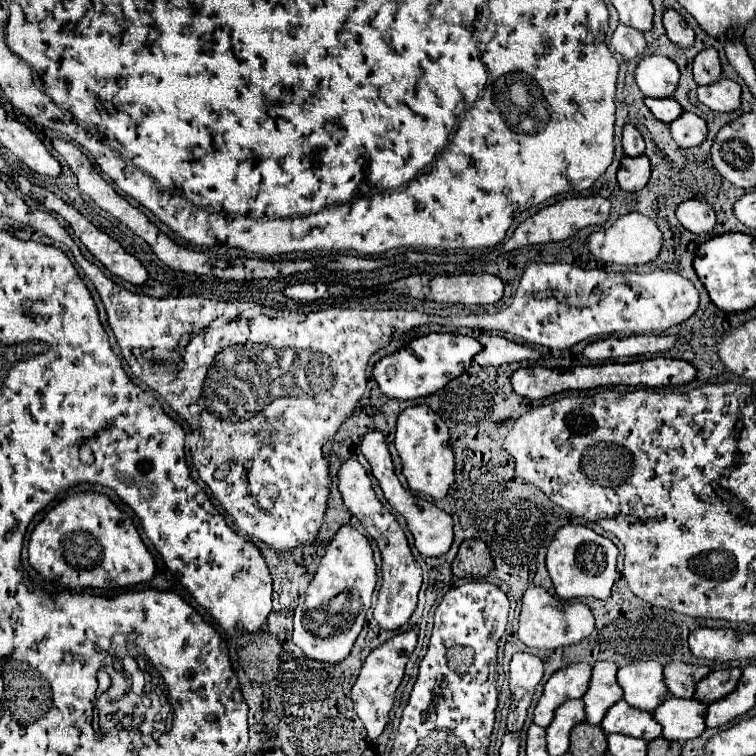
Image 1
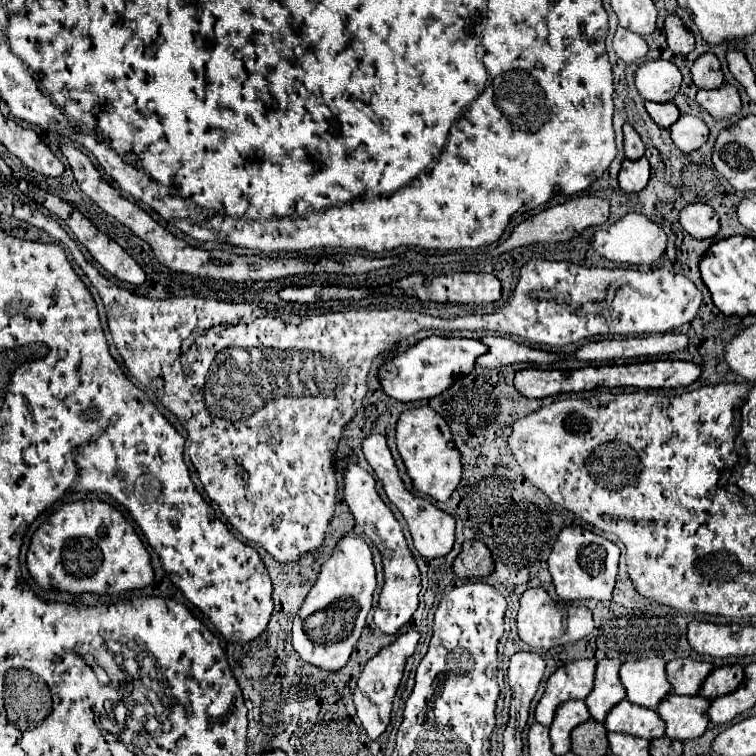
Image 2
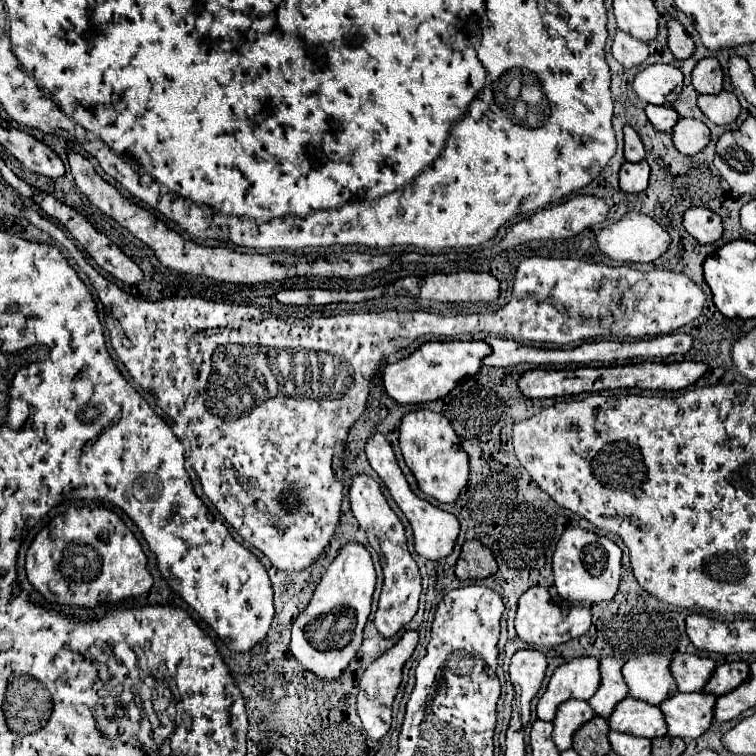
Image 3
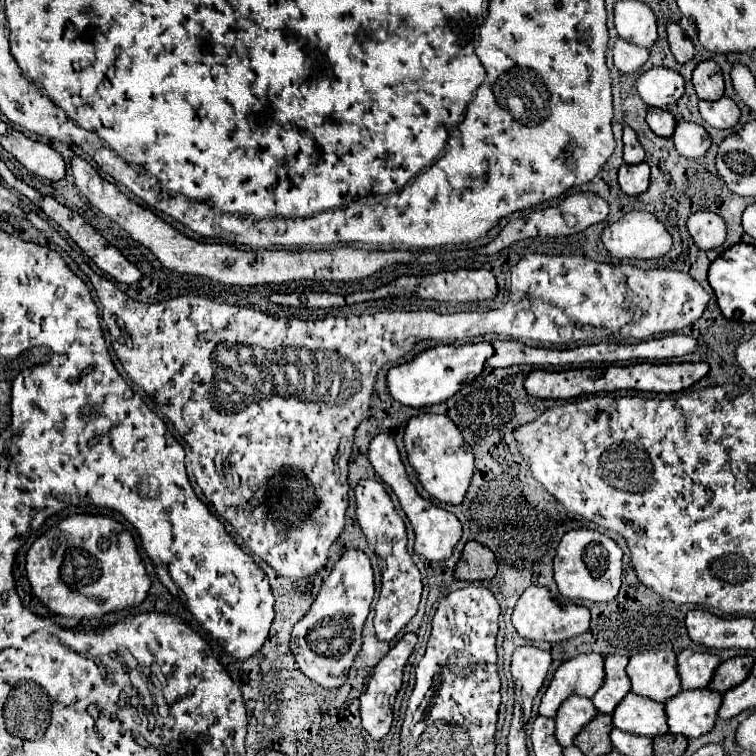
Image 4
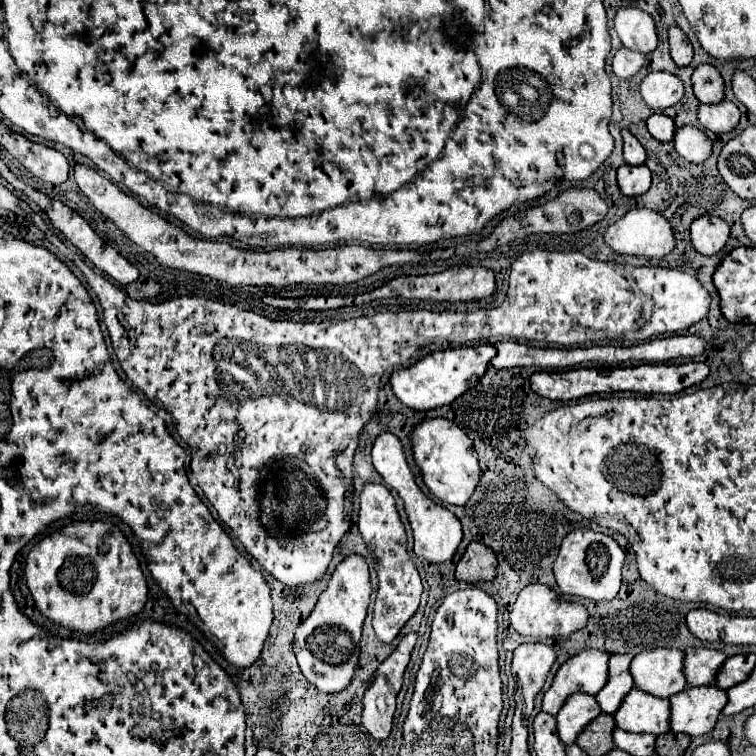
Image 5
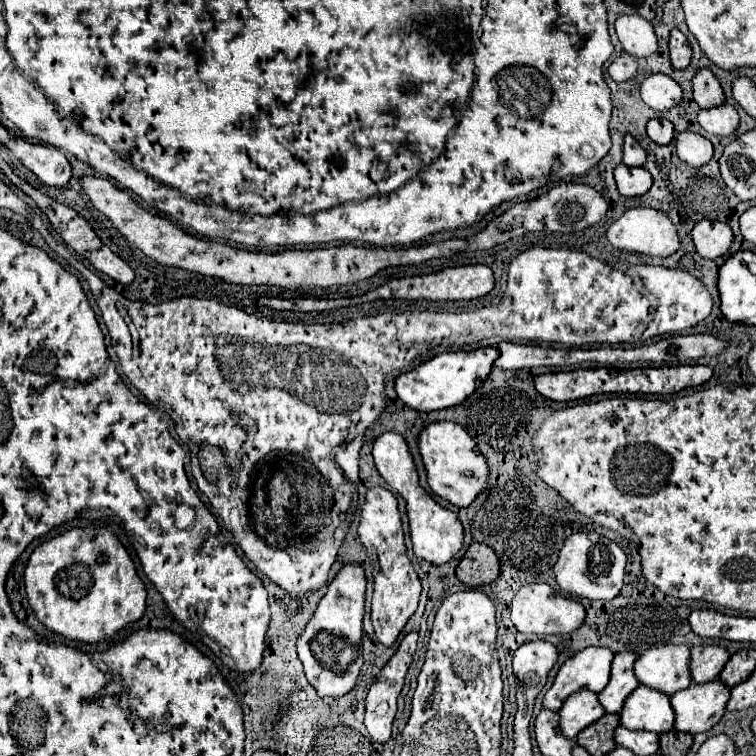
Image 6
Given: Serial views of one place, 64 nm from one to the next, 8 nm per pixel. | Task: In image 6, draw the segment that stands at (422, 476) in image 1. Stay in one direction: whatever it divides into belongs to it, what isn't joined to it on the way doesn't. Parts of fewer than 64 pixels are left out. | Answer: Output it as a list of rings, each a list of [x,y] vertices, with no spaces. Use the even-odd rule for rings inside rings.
[[[432,422],[418,436],[418,450],[428,474],[430,490],[454,504],[456,508],[468,508],[470,502],[480,494],[488,480],[488,466],[478,452],[470,434],[456,422]]]

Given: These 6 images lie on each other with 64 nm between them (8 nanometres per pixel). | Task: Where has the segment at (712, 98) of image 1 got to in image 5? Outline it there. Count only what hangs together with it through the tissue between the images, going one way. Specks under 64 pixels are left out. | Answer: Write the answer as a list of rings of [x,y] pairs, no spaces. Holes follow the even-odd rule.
[[[722,100],[718,104],[700,104],[698,108],[700,124],[716,134],[732,132],[740,120],[740,110],[736,104]]]

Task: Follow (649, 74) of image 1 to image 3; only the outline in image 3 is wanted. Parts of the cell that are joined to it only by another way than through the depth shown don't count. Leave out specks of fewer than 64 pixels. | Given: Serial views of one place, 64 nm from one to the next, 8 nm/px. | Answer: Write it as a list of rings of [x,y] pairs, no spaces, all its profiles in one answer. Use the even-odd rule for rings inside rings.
[[[652,64],[634,78],[636,94],[648,104],[668,106],[682,92],[682,72],[670,64]]]

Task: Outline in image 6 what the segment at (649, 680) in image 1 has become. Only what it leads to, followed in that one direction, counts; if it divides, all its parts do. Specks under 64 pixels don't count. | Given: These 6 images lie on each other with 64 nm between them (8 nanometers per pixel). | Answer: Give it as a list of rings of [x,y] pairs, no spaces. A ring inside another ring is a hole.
[[[680,644],[656,646],[638,656],[634,662],[634,674],[640,684],[672,696],[692,684],[690,678],[690,648]]]

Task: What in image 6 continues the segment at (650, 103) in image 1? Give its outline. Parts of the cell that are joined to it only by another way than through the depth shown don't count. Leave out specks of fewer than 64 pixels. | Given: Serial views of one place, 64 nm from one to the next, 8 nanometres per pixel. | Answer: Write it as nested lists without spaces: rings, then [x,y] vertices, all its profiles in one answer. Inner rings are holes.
[[[650,120],[648,122],[648,136],[656,144],[670,144],[674,140],[674,126],[670,120]]]

